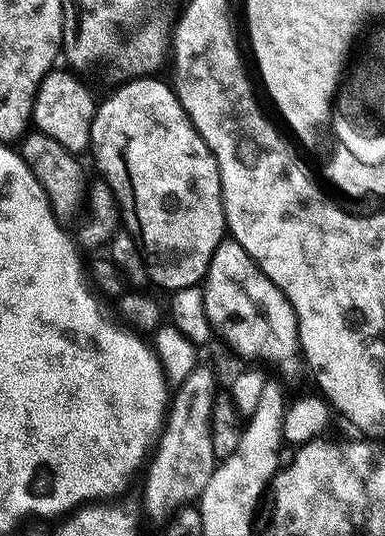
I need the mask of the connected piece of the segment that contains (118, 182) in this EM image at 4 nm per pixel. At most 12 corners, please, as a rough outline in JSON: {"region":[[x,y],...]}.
{"region":[[172,85],[97,107],[91,155],[150,283],[204,279],[219,164]]}

